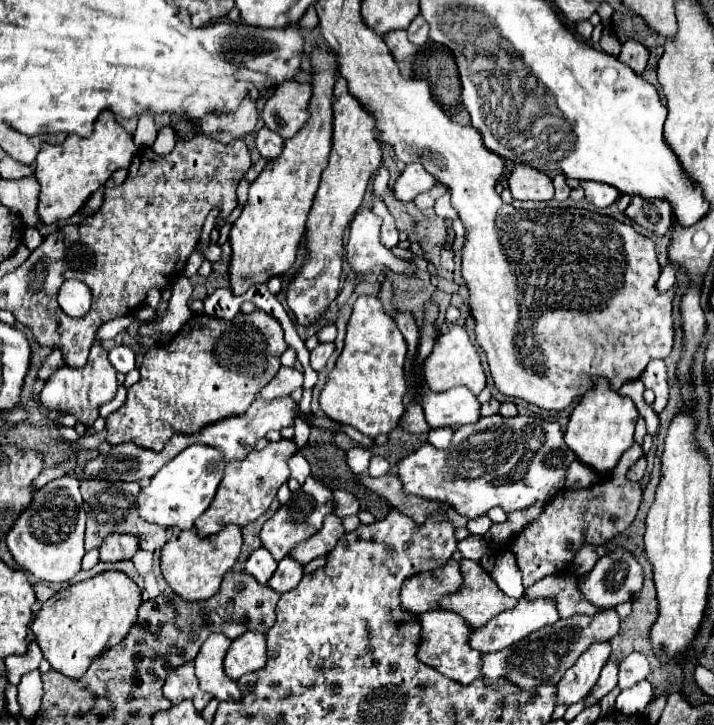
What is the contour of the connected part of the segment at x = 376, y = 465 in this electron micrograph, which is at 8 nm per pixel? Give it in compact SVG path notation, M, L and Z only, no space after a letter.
M378 455L372 457L370 467L368 467L368 475L370 477L380 477L380 475L384 475L388 471L390 471L390 465L388 465L388 461L384 457L378 457Z

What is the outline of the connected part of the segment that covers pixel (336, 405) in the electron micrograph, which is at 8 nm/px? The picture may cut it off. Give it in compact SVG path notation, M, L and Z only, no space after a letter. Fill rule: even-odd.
M358 297L358 301L354 303L354 311L348 319L346 345L344 345L334 369L330 371L322 393L320 393L320 409L330 419L352 425L358 431L362 431L364 435L378 437L382 433L390 433L398 425L398 421L404 413L404 397L406 397L406 379L402 379L404 359L406 359L404 337L398 331L394 319L390 319L382 311L378 297Z

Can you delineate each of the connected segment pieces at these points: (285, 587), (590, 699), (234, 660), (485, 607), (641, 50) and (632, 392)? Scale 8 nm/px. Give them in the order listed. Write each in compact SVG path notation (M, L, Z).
M284 557L280 563L278 563L278 569L276 569L276 573L272 575L272 579L270 579L270 587L276 591L276 593L286 593L286 591L292 591L298 583L300 583L300 579L302 579L302 575L304 575L304 567L298 563L298 561L294 561L292 557Z
M608 661L604 665L602 673L600 673L600 679L594 683L594 687L590 691L592 695L586 697L584 707L592 707L592 705L600 703L616 687L616 683L618 683L618 663L616 661Z
M246 631L246 635L232 641L224 657L224 671L228 677L240 679L246 673L260 671L266 661L266 637L256 631Z
M462 559L460 561L460 573L462 573L462 587L458 589L458 593L454 595L446 595L446 599L440 599L438 601L438 607L440 609L446 609L446 611L452 611L452 613L458 613L466 625L470 627L482 627L482 623L486 623L486 619L492 619L494 615L498 615L500 611L504 609L510 609L516 605L516 601L508 595L504 595L498 585L492 581L492 577L482 569L480 563L476 561L468 561L468 559Z
M626 41L622 45L622 51L620 51L618 59L622 63L630 65L638 75L642 75L644 69L646 69L646 63L648 63L648 49L638 41Z
M636 379L634 383L624 383L618 391L622 397L630 397L634 401L634 405L638 407L638 413L640 417L646 421L646 405L644 405L644 399L640 395L640 379Z

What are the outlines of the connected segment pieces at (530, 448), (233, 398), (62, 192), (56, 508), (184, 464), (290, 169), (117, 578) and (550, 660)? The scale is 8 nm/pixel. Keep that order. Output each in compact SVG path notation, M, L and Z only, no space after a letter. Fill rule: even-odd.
M490 415L482 417L474 425L464 425L454 431L454 437L446 449L436 449L430 443L420 445L414 453L398 461L398 479L402 481L402 491L406 495L418 495L422 499L440 501L456 509L468 519L484 515L492 507L502 507L506 513L524 509L534 501L548 501L564 487L564 477L568 465L576 461L576 455L564 443L560 423L540 421L534 417L502 417Z
M256 309L248 315L238 313L230 321L208 317L206 313L192 315L190 321L168 343L152 345L144 353L144 357L140 361L140 367L138 367L140 381L128 389L124 405L106 419L106 431L108 431L106 441L110 445L120 445L120 443L130 441L130 443L136 443L142 449L162 451L166 441L176 433L194 435L194 433L202 431L204 427L220 421L220 419L226 419L226 417L232 417L232 415L244 415L246 409L250 407L250 403L256 399L258 391L268 381L272 381L272 377L278 373L280 355L286 349L288 349L288 343L284 341L284 331L282 331L280 323L272 315L268 315L266 311ZM226 331L230 331L230 335L234 335L236 331L246 331L244 335L250 335L250 341L244 341L244 343L234 341L234 339L232 341L230 339L222 341ZM228 349L230 349L230 357L224 363L224 361L220 361L220 355L224 355Z
M102 111L94 127L94 133L86 139L78 135L68 135L60 147L44 143L36 157L36 171L34 171L42 187L40 201L38 201L40 221L46 225L52 225L78 213L88 201L88 197L96 189L100 189L116 169L130 167L136 151L138 149L134 147L132 137L122 129L120 123L116 123L110 111Z
M62 477L50 481L32 499L32 505L18 517L18 523L6 535L8 551L14 561L42 581L62 583L80 571L84 557L84 525L86 513L82 509L80 481L76 477Z
M198 443L186 447L170 463L166 463L166 467L162 467L138 493L136 509L140 519L160 527L192 529L194 521L210 507L214 493L224 477L224 467L226 459L218 447Z
M314 49L312 53L312 65L314 65L314 97L310 103L310 119L294 135L294 139L284 141L284 151L278 159L270 161L264 171L258 175L258 179L250 185L248 193L248 203L242 209L242 215L234 221L230 229L230 247L232 247L232 259L230 259L230 291L234 295L244 295L252 285L266 283L270 277L280 277L284 275L296 261L296 253L300 247L300 241L306 231L306 219L310 213L310 207L314 203L314 195L320 185L320 175L324 167L328 165L328 155L330 155L330 139L332 139L332 89L334 89L334 79L336 79L336 57L328 49Z
M104 571L50 597L36 613L30 629L50 667L70 679L82 677L90 663L118 645L138 619L140 587L122 571Z
M606 609L594 617L588 615L572 615L568 619L558 619L554 625L548 625L540 631L530 633L520 643L514 643L496 653L484 653L480 671L484 681L508 679L518 691L530 691L540 685L556 685L564 671L574 665L574 659L592 643L604 643L614 637L620 629L620 619L614 609Z

